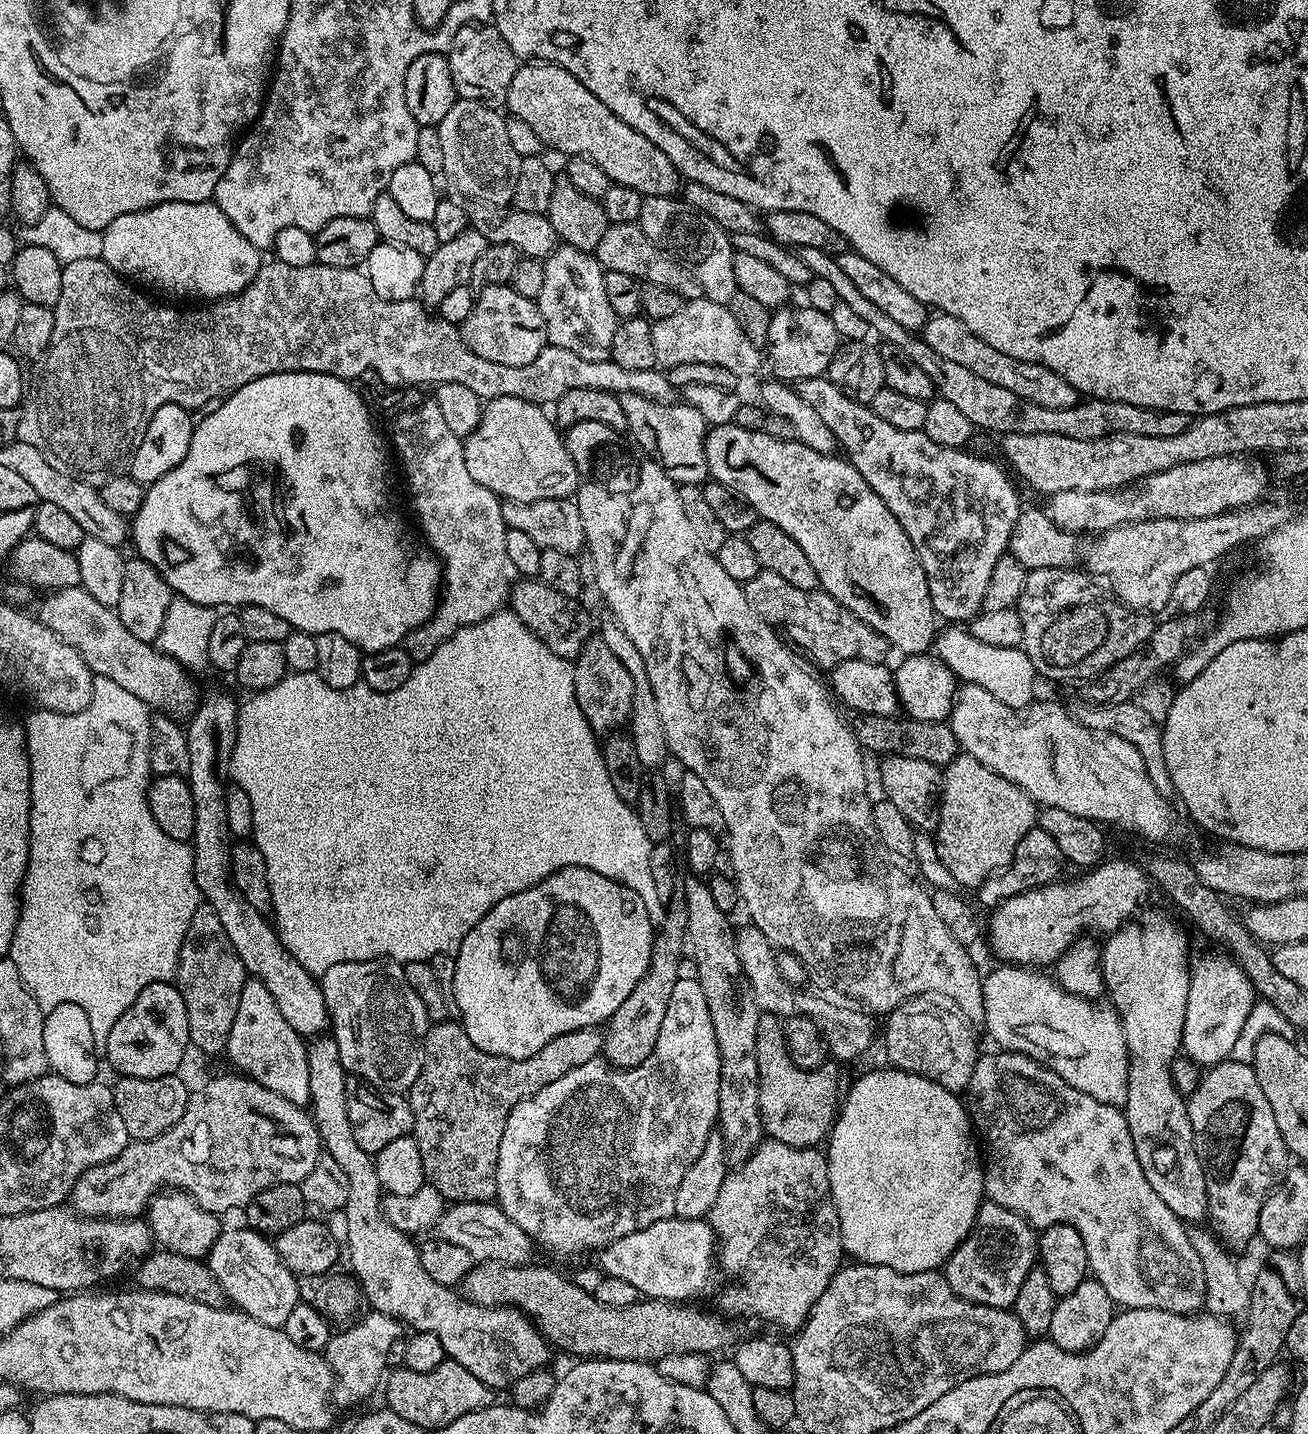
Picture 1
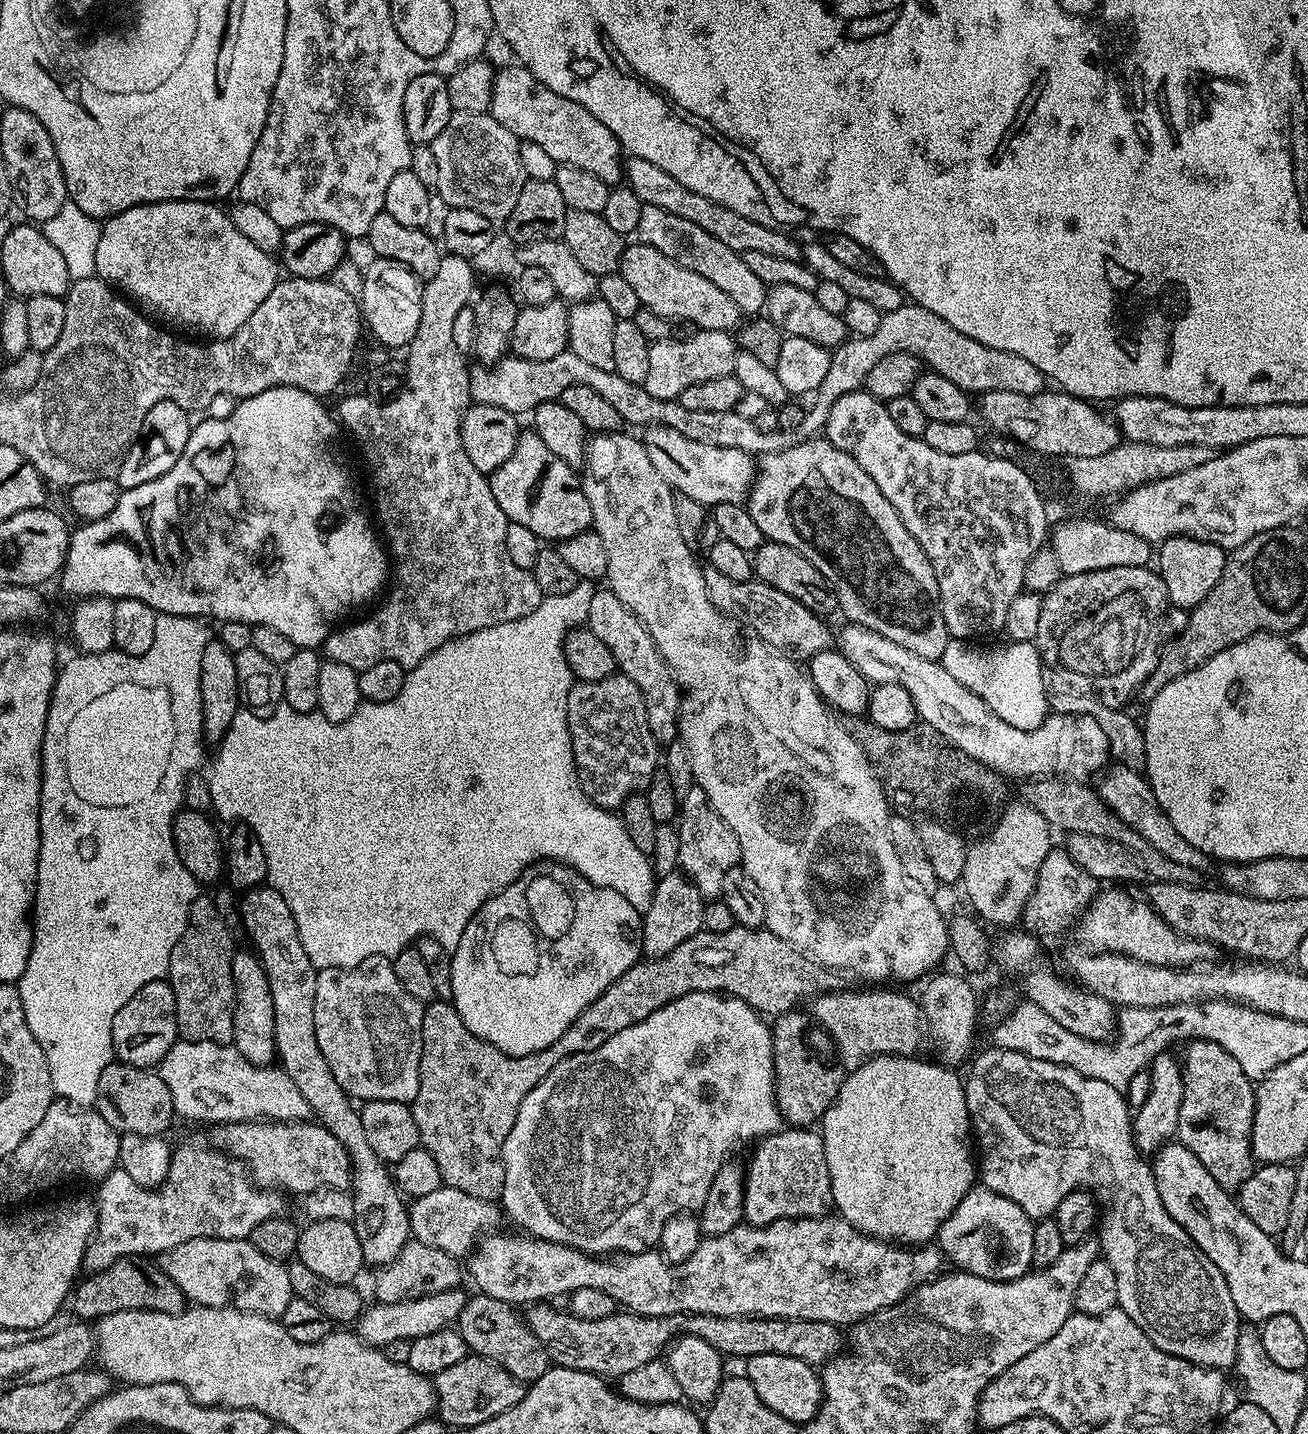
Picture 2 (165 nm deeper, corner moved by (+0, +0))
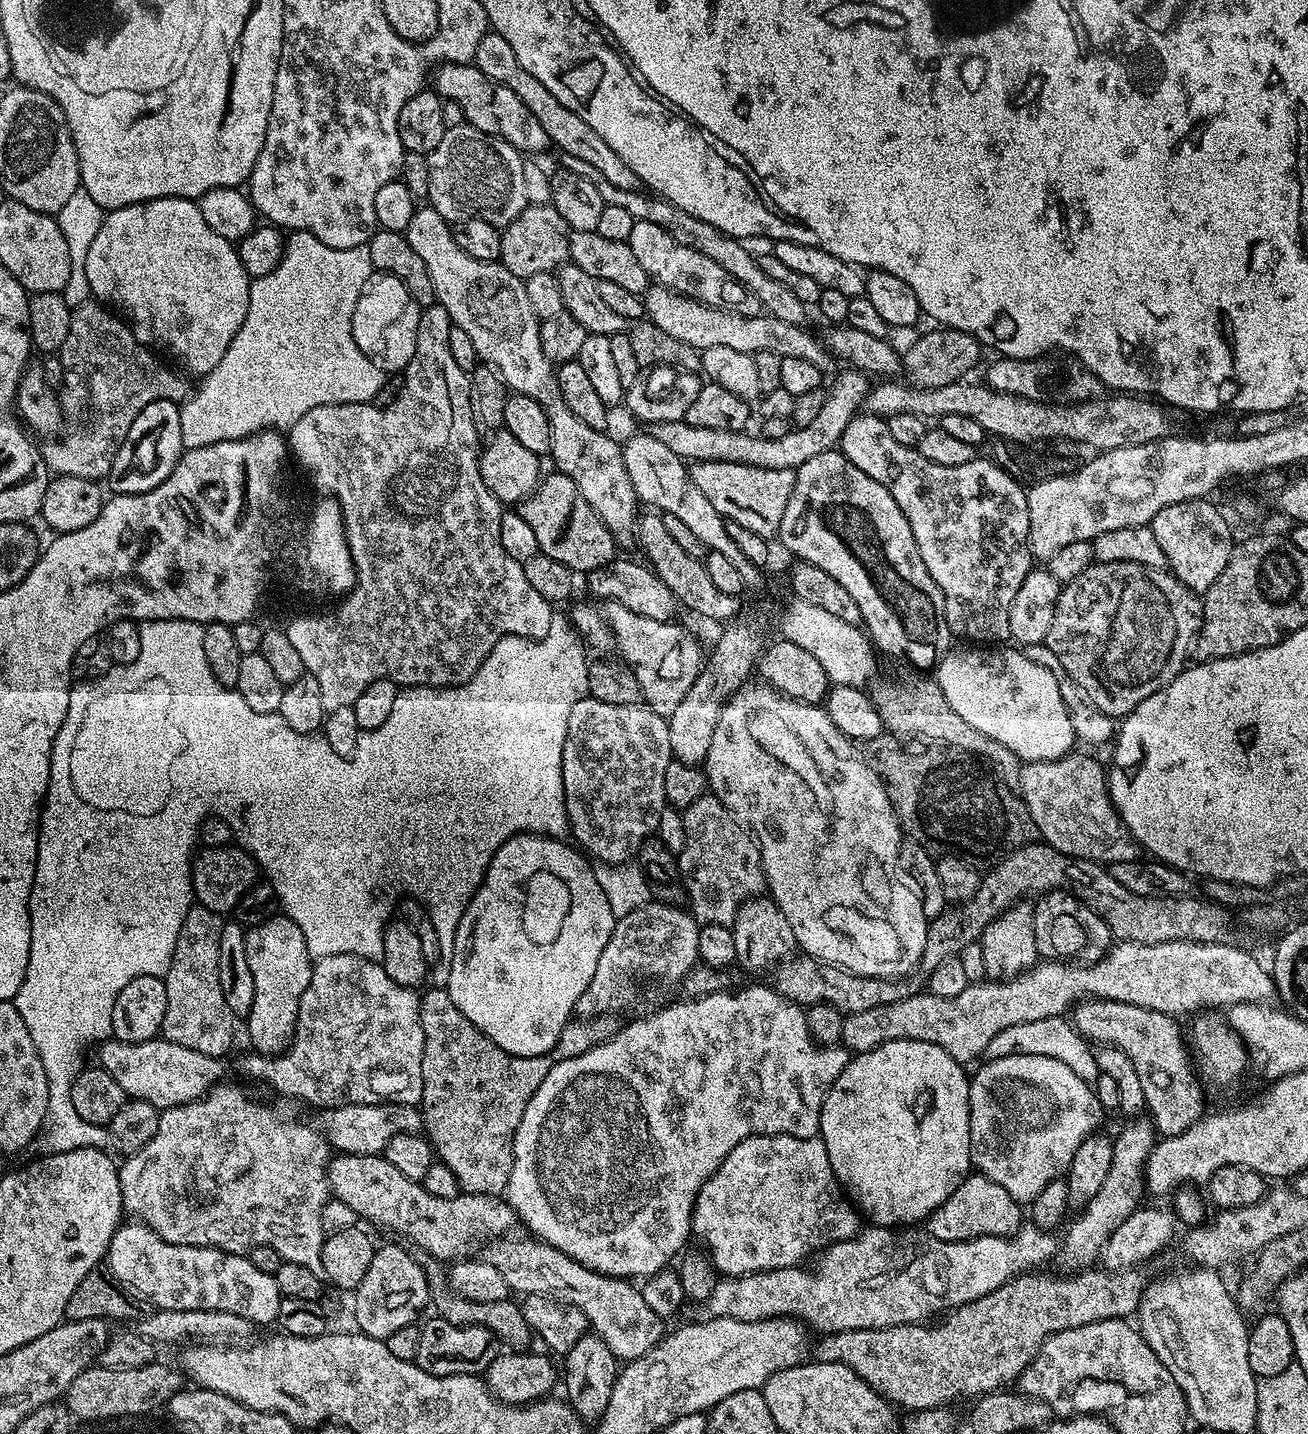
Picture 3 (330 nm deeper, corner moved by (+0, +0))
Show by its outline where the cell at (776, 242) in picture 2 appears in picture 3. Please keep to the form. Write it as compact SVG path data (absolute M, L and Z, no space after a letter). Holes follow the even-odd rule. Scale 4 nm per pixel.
M491 30L486 33L482 42L478 42L474 63L478 70L482 70L482 74L486 74L486 78L490 78L501 88L514 90L514 94L522 98L526 110L530 110L530 114L538 118L549 141L553 145L557 144L564 156L582 158L582 162L594 166L594 170L598 170L602 178L622 190L635 192L641 187L638 174L634 174L634 170L630 170L630 166L626 166L626 162L622 162L622 158L618 158L618 154L614 154L614 150L610 150L610 146L606 146L606 142L602 142L602 138L598 138L598 134L594 134L594 130L590 130L590 126L586 126L586 122L578 118L578 114L574 114L574 110L562 106L562 102L558 102L558 98L554 98L554 94L550 94L550 90L546 90L546 86L542 86L542 82L538 82L534 74L530 74L520 65L518 58L514 58L514 50L510 50L510 42L506 42L502 34Z

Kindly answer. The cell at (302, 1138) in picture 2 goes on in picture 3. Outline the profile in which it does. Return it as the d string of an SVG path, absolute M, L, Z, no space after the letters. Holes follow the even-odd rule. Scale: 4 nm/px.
M336 1154L328 1162L328 1187L331 1195L337 1200L346 1202L350 1210L354 1210L361 1221L369 1220L380 1228L389 1228L409 1240L409 1245L426 1250L436 1260L455 1262L461 1258L471 1257L479 1253L489 1242L509 1235L512 1227L517 1227L516 1211L508 1204L507 1199L500 1196L474 1196L461 1194L450 1198L434 1198L434 1194L426 1194L423 1183L406 1178L384 1160L383 1155L359 1156L358 1154Z

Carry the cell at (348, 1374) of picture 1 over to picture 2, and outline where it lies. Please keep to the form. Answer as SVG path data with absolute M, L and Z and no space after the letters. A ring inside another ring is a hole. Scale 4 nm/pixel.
M463 1287L451 1288L433 1296L423 1296L402 1302L381 1304L372 1302L360 1313L360 1319L354 1325L354 1331L360 1339L373 1346L383 1346L395 1340L411 1340L413 1336L434 1334L434 1330L451 1328L462 1314L466 1292Z

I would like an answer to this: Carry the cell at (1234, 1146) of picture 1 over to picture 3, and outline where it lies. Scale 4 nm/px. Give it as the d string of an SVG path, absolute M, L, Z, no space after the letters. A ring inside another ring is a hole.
M1089 998L1073 1007L1070 1012L1070 1023L1085 1040L1093 1045L1112 1045L1124 1051L1126 1057L1134 1064L1142 1082L1142 1092L1145 1094L1145 1109L1152 1125L1161 1137L1182 1134L1205 1115L1204 1092L1202 1081L1194 1067L1193 1057L1190 1055L1186 1036L1180 1033L1177 1017L1167 1016L1158 1010L1146 1010L1142 1006L1130 1006L1126 1002L1110 1002Z

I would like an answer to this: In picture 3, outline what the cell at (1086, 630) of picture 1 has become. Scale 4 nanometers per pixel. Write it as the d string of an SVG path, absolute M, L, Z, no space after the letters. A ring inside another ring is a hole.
M1094 562L1061 587L1054 623L1044 643L1054 650L1068 679L1095 708L1110 717L1123 718L1184 671L1203 621L1201 597L1182 586L1171 572L1134 562Z

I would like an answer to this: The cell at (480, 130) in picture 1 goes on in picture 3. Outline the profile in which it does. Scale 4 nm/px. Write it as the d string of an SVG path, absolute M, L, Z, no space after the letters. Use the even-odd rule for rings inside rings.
M463 123L446 128L436 149L427 155L430 190L427 203L449 222L482 218L497 226L506 226L518 218L528 204L522 186L525 157L501 136L491 136L473 124Z

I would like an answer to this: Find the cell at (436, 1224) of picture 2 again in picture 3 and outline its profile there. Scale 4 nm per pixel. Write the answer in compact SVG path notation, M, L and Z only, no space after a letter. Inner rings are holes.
M497 1238L491 1241L483 1249L483 1259L488 1260L490 1266L502 1274L502 1278L506 1278L513 1293L553 1296L555 1300L566 1300L578 1306L578 1310L586 1314L589 1329L600 1336L606 1346L610 1346L617 1361L627 1362L646 1354L665 1335L665 1321L654 1314L650 1306L646 1306L646 1298L642 1298L640 1288L632 1285L635 1283L619 1276L604 1276L601 1272L590 1270L539 1238L512 1239Z

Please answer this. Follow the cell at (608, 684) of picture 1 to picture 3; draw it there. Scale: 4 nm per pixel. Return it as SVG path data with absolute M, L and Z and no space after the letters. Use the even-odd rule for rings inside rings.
M589 695L585 696L583 700L574 702L574 710L570 710L570 722L566 730L566 742L562 750L564 805L566 806L566 814L568 815L570 836L573 836L571 839L575 841L593 861L611 864L613 866L619 866L631 861L633 857L639 853L640 847L655 833L656 827L658 826L658 818L662 814L664 807L666 807L666 801L664 799L664 795L666 794L666 766L670 766L672 760L670 730L668 729L667 719L658 714L654 714L654 710L650 710L647 704L641 702L638 704L627 704L626 706L614 706L610 702L598 702L598 698Z

